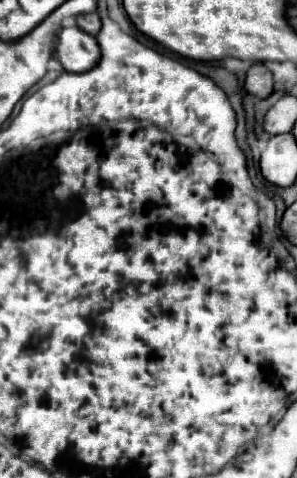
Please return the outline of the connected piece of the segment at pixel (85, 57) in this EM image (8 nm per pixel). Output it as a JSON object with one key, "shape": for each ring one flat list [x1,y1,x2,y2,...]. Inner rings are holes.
{"shape":[[78,26,62,28,56,42,56,58,66,72,88,72,100,60,100,46,94,36]]}

